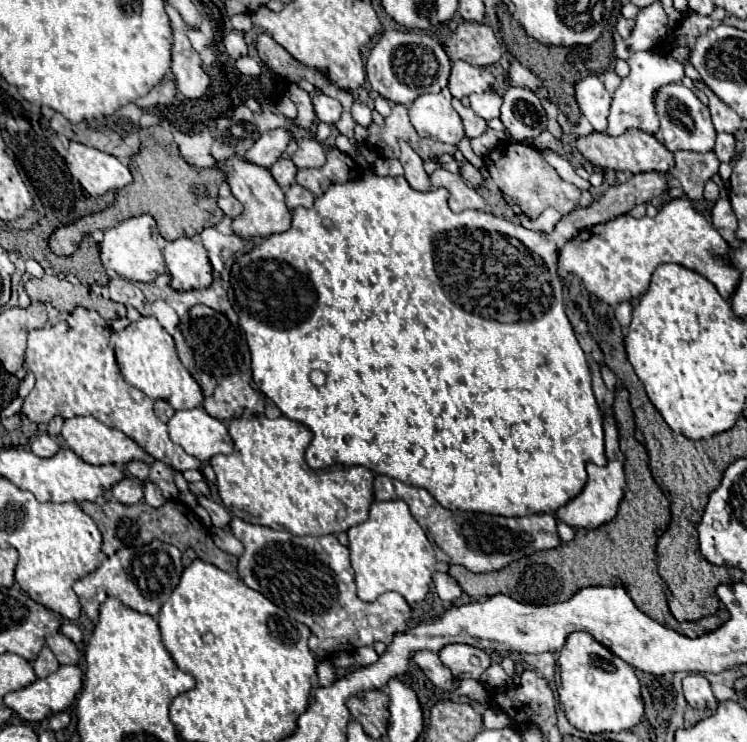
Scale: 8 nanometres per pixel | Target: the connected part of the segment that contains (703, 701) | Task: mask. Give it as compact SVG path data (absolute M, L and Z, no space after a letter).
M690 673L684 677L684 695L690 707L694 709L716 709L718 701L710 689L710 683L700 673Z

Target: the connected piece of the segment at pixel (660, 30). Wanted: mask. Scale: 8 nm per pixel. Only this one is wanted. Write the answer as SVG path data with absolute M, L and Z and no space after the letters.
M660 1L652 3L650 7L640 9L636 27L630 33L628 39L618 39L616 41L616 59L628 59L630 53L642 51L642 49L652 49L664 41L664 35L668 31L668 19L666 13L660 5Z

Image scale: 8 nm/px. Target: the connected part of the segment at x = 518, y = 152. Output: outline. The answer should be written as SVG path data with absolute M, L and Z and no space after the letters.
M500 143L490 155L486 155L486 169L494 181L494 185L508 195L526 215L536 219L546 207L558 209L562 215L568 215L570 211L576 209L578 199L580 199L580 189L574 187L572 183L566 183L554 167L550 167L544 159L542 153L526 143Z

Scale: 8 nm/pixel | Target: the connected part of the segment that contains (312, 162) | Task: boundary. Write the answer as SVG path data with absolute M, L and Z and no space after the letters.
M304 137L298 143L298 151L292 157L298 169L308 169L308 167L322 167L326 163L326 151L324 145L316 137Z

